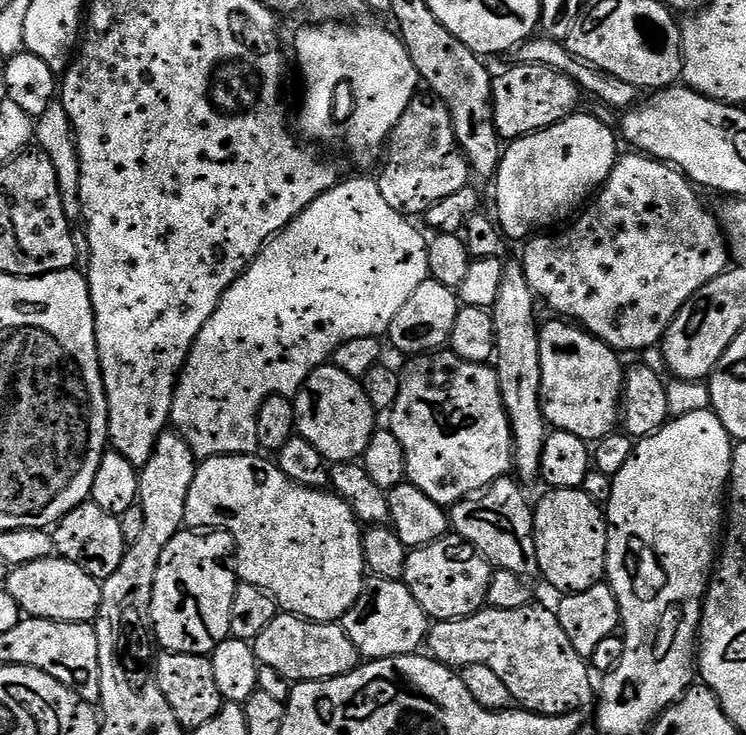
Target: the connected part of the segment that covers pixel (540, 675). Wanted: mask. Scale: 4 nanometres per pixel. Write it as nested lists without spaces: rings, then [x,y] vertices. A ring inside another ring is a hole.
[[[529,606],[518,610],[485,607],[473,616],[433,623],[426,637],[427,651],[432,659],[448,665],[453,670],[475,664],[490,666],[490,670],[494,670],[494,674],[498,674],[498,678],[506,682],[506,690],[510,690],[513,701],[529,712],[557,716],[587,709],[587,704],[589,703],[589,707],[594,700],[593,673],[590,671],[589,661],[580,656],[574,646],[570,646],[570,638],[566,638],[566,630],[562,630],[555,611],[551,607],[536,607]]]

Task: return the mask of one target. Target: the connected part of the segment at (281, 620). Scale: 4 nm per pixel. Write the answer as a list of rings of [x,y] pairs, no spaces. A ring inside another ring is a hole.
[[[278,614],[274,622],[258,634],[254,647],[257,661],[278,670],[289,682],[332,680],[353,672],[362,663],[360,652],[339,623],[317,624],[291,614]]]

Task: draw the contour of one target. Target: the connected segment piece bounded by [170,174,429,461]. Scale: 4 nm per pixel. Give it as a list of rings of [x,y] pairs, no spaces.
[[[360,174],[353,180],[341,179],[329,192],[323,192],[298,218],[294,218],[280,232],[277,232],[271,240],[265,244],[263,250],[256,255],[254,262],[238,277],[236,281],[222,294],[210,322],[202,326],[198,338],[188,355],[188,361],[184,363],[184,371],[180,379],[176,381],[176,390],[172,394],[171,423],[175,425],[190,450],[201,461],[210,459],[211,456],[250,456],[260,448],[258,442],[258,412],[262,402],[271,396],[295,397],[303,388],[308,375],[321,364],[327,364],[335,357],[338,346],[350,342],[354,338],[366,338],[374,336],[383,337],[388,331],[390,322],[406,306],[410,294],[422,286],[422,282],[429,279],[428,275],[428,240],[418,229],[413,221],[403,216],[394,206],[389,206],[386,198],[382,198],[382,190],[375,179],[368,174]]]

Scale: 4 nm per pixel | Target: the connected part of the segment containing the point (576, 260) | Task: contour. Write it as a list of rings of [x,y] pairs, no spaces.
[[[635,150],[629,153],[617,159],[608,180],[599,189],[596,197],[600,197],[593,199],[565,232],[557,236],[533,235],[523,245],[522,255],[524,273],[537,297],[541,301],[548,300],[556,311],[553,313],[564,318],[573,316],[579,327],[620,354],[640,352],[655,344],[657,347],[678,310],[682,310],[706,282],[718,278],[718,274],[730,267],[730,249],[723,227],[717,213],[704,205],[697,185],[673,165]]]

